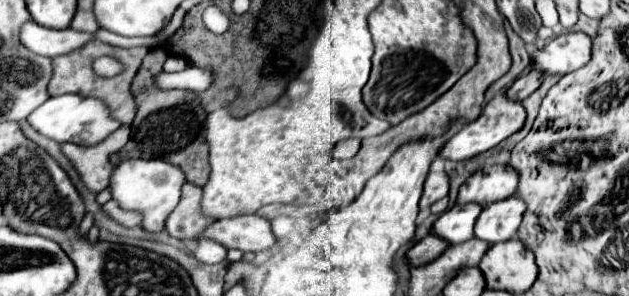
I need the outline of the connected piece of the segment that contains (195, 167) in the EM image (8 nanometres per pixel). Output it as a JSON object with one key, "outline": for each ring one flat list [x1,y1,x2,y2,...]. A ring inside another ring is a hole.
{"outline":[[162,47,152,49,144,57,144,61,132,81,132,95,136,101,136,117,130,125,132,135,130,135,130,141,126,143,126,147,110,157,110,163,118,165,122,159,140,157,140,155,144,159,162,159,166,163,180,167,186,175,186,181,202,187,208,181,208,173,210,173,208,145,204,143,206,111,202,109,198,97,190,91,182,91,182,89,162,91,162,89,154,87,152,77,158,71,162,71,162,63,166,61,166,57,168,57,168,53]]}

